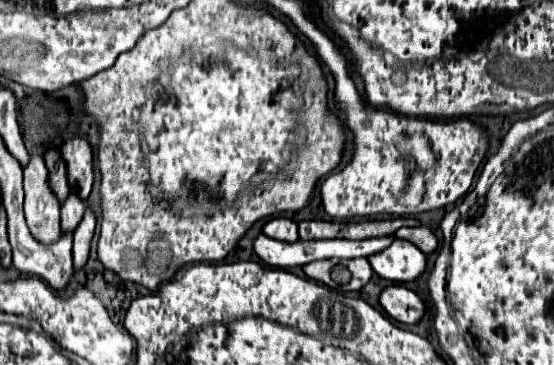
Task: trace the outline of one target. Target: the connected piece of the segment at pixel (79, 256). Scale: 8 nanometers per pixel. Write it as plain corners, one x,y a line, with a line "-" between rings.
87,209
83,221
79,223
79,227
73,235
73,267
75,267
75,271
83,269
89,259
89,245
93,239
93,231
95,231
95,215
91,209

